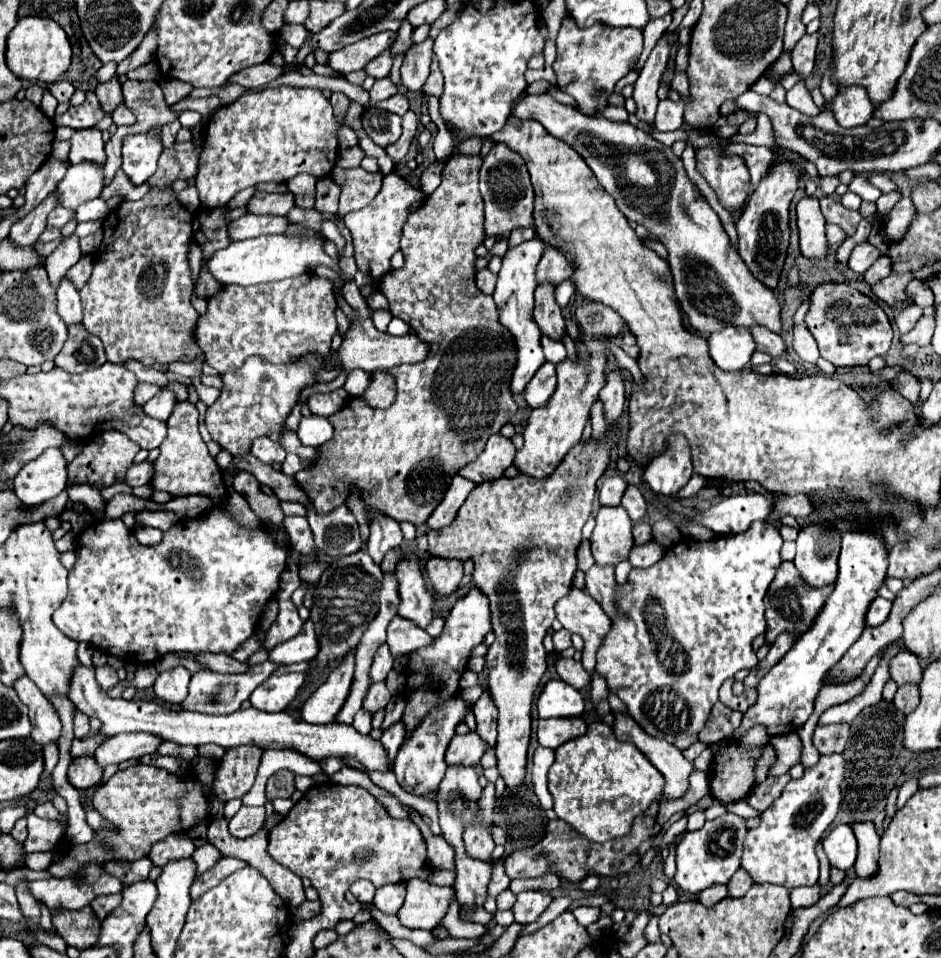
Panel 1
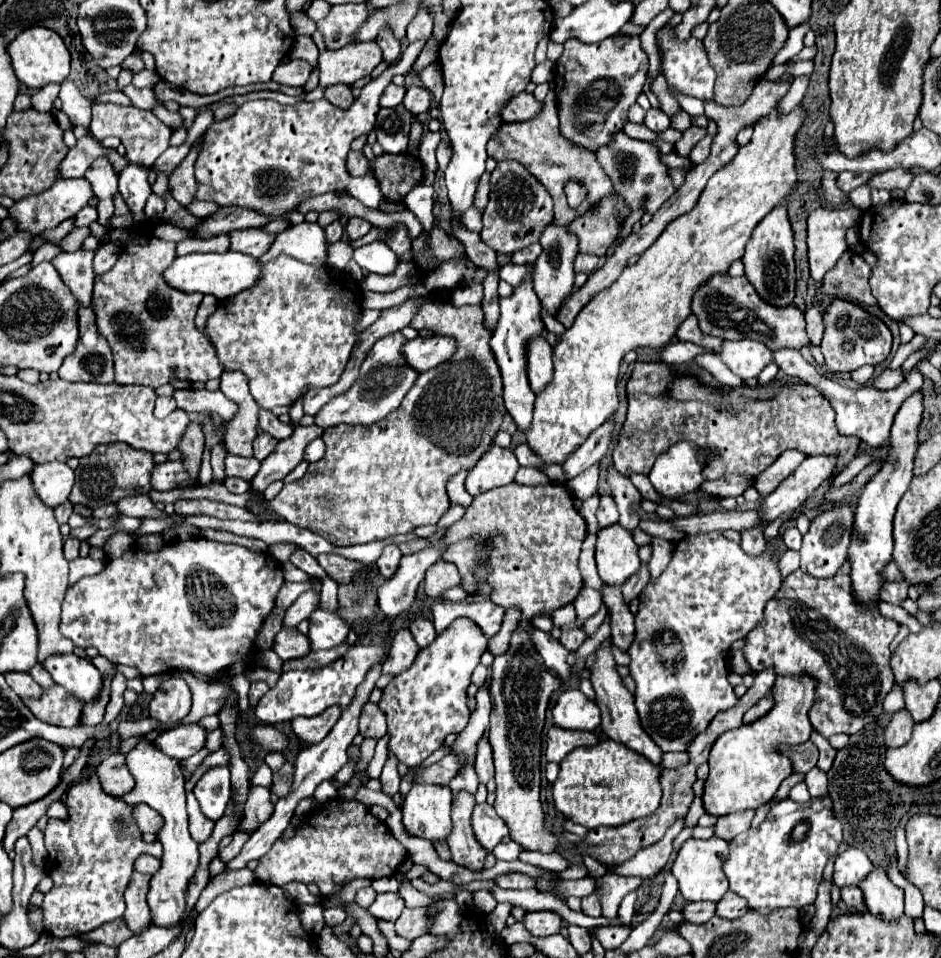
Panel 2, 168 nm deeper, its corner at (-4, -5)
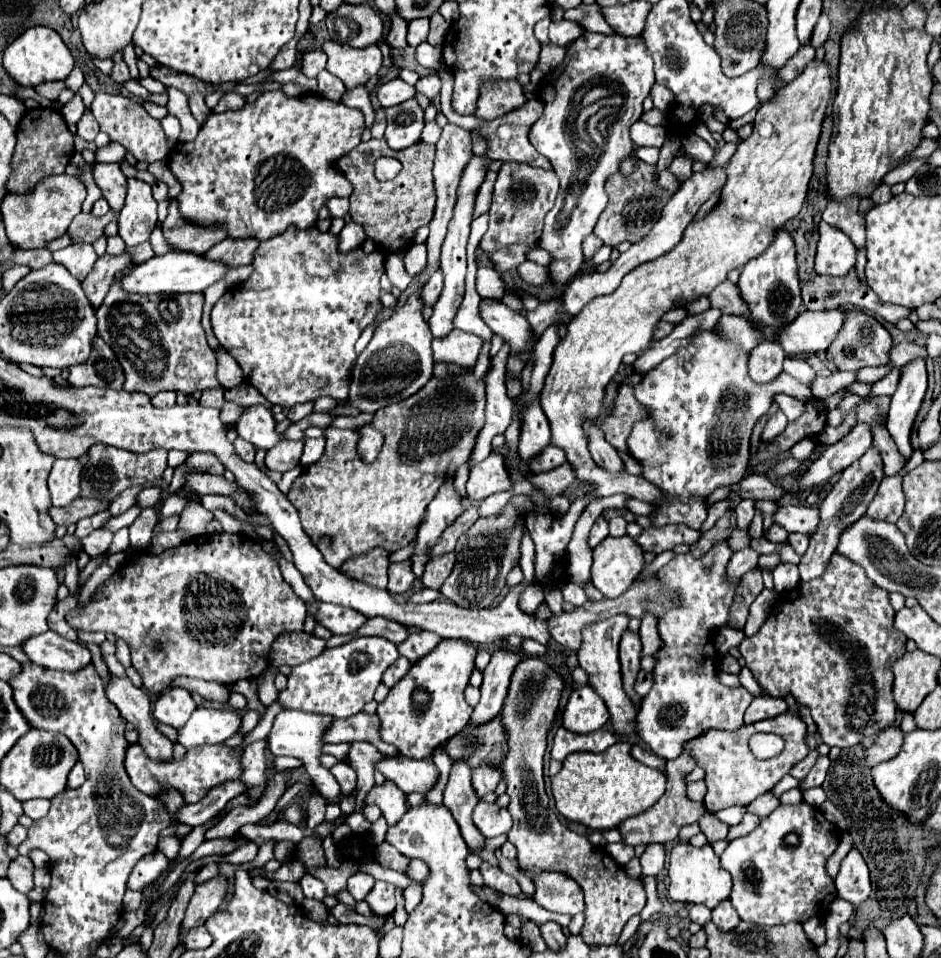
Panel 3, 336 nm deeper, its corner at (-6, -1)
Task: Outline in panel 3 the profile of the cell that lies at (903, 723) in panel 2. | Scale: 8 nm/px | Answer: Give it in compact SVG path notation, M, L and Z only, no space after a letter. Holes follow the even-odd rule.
M889 726L881 734L877 734L877 740L865 750L865 762L867 766L877 766L879 762L887 762L895 758L903 744L903 732L901 728Z

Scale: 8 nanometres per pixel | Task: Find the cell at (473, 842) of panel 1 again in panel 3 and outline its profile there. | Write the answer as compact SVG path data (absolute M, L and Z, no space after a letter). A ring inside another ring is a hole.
M479 800L479 804L473 810L473 822L487 838L507 834L513 826L513 820L507 808L501 808L499 804L487 804L483 800Z

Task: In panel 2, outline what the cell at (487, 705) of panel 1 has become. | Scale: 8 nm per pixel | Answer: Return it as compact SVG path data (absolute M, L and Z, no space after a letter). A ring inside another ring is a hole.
M487 736L481 738L481 742L477 744L475 770L477 770L479 782L483 782L483 784L487 784L487 780L493 778L493 752L491 752L491 746L489 746Z

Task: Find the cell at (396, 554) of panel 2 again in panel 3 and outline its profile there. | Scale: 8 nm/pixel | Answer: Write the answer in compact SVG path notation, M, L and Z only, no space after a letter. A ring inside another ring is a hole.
M407 560L391 564L389 566L389 584L387 584L387 590L391 594L405 594L411 588L413 580L415 580L415 576L413 576L411 564L407 564Z

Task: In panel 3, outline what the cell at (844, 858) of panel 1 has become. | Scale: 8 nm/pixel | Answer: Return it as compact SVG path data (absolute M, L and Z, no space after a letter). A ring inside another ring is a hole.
M851 850L845 860L841 862L841 870L835 878L839 898L851 902L853 906L859 906L863 900L867 900L871 892L871 882L869 882L869 868L859 854L859 850Z

